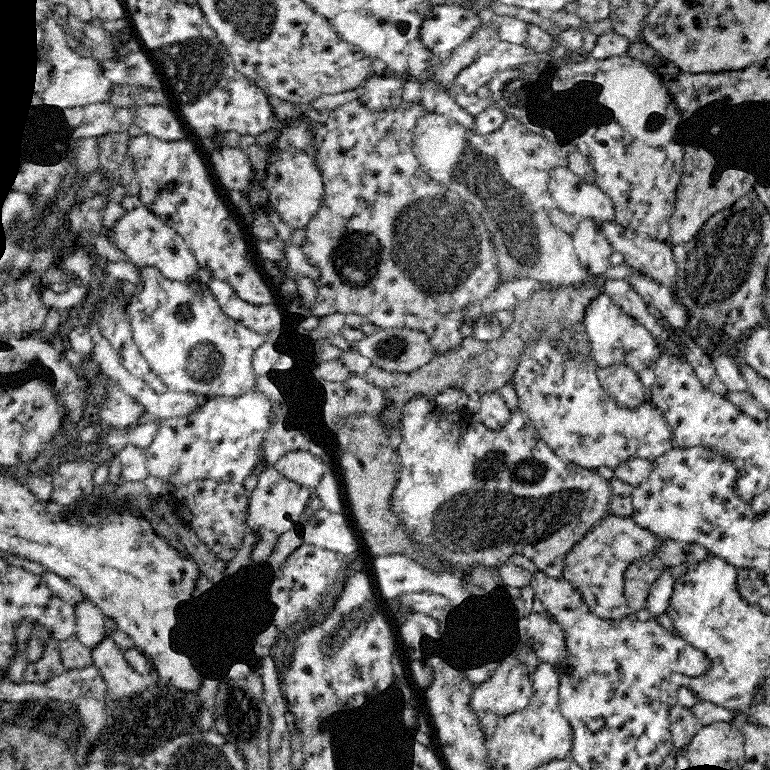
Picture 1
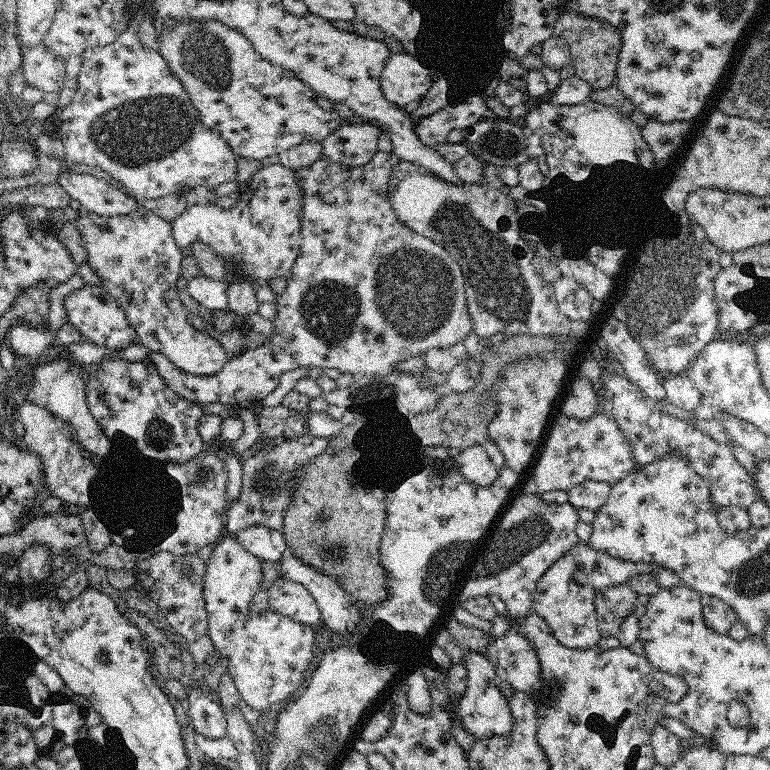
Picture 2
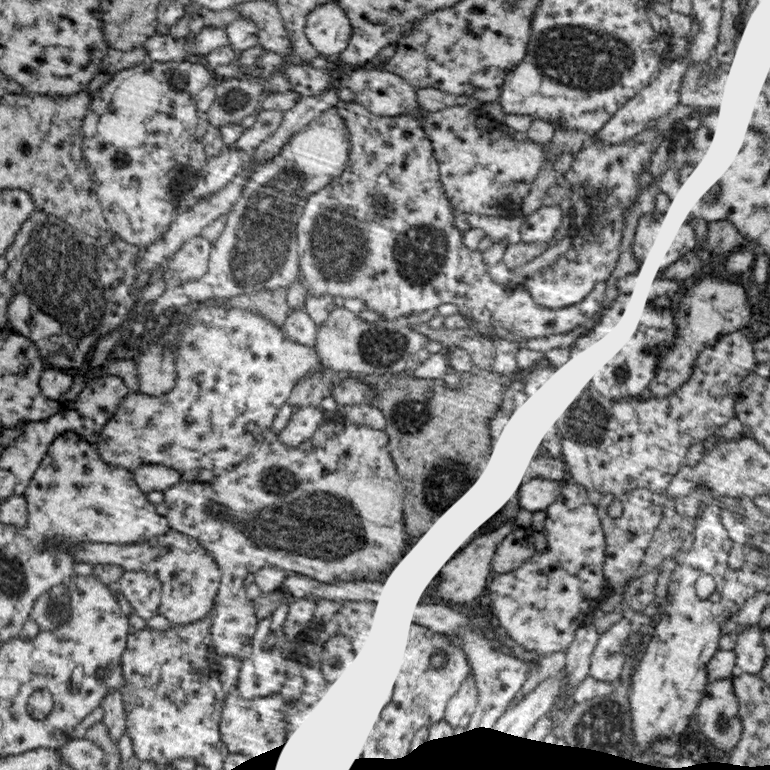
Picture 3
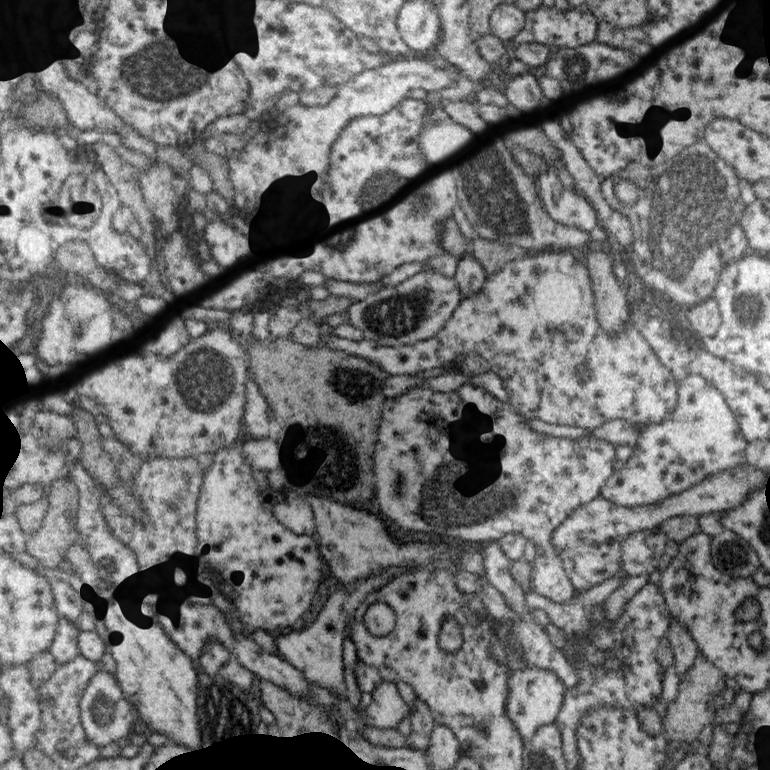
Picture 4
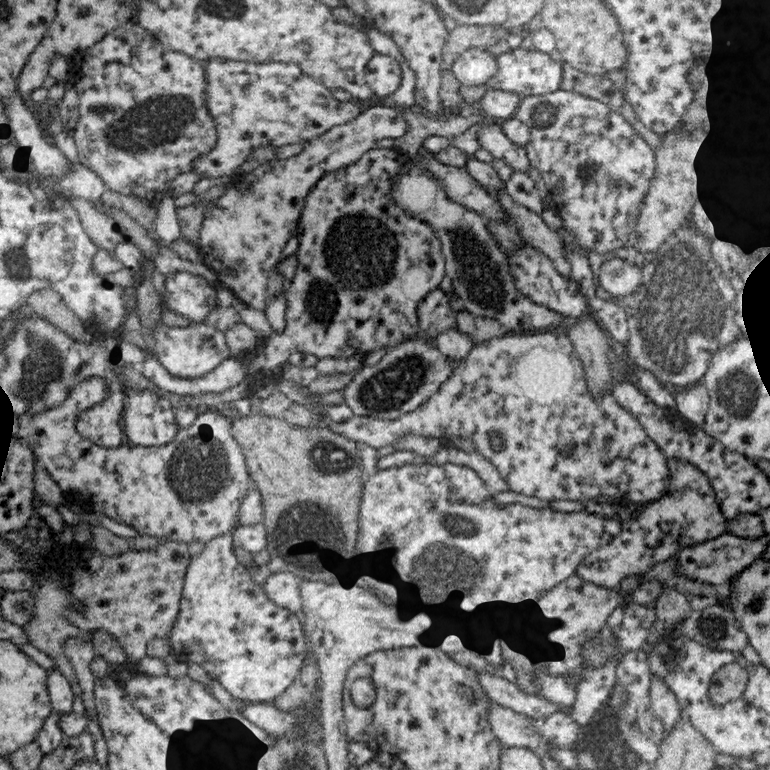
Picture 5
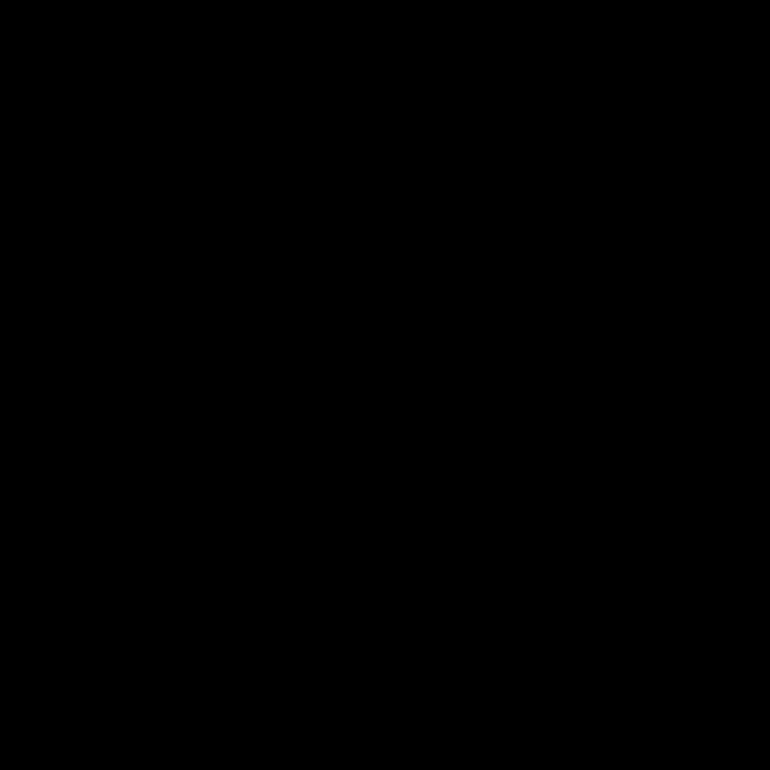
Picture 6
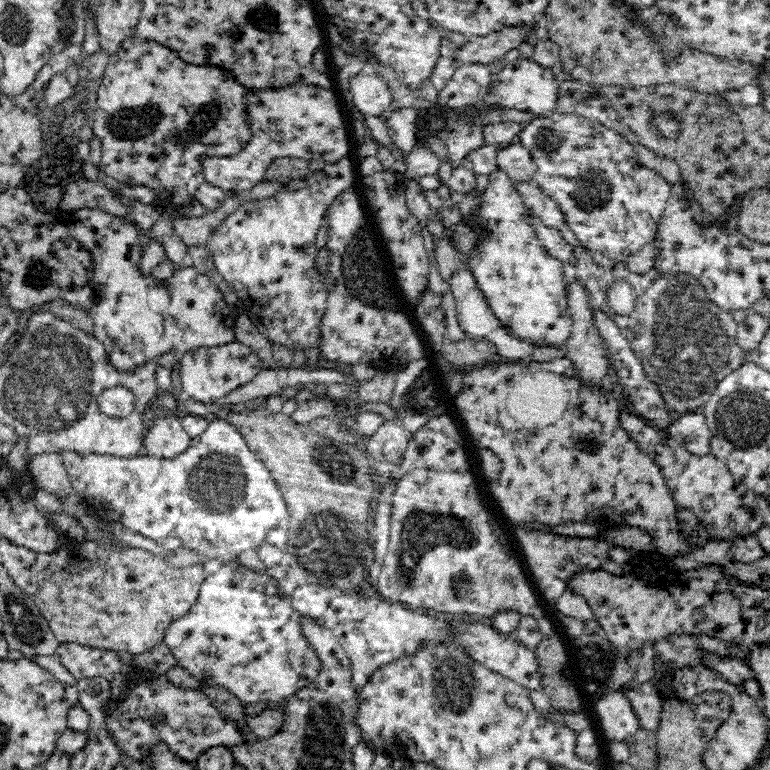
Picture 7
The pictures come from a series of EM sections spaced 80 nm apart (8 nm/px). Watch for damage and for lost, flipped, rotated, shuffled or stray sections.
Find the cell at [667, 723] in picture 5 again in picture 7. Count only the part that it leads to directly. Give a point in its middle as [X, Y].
[646, 702]

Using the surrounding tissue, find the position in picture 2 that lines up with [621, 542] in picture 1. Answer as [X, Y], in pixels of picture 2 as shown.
[583, 569]

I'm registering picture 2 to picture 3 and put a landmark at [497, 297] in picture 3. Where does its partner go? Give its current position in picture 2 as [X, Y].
[256, 361]

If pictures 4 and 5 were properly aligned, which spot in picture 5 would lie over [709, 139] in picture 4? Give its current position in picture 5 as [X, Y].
[698, 223]

